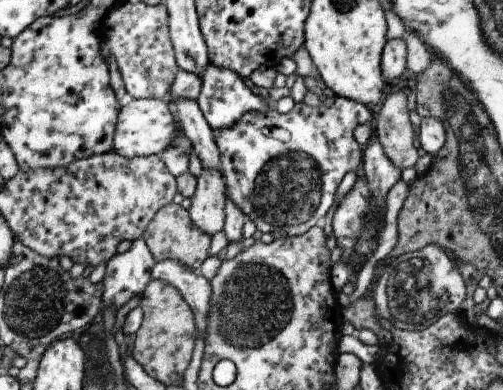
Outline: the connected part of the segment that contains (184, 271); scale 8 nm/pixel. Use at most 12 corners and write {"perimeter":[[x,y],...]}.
{"perimeter":[[176,260],[155,261],[154,281],[180,290],[204,340],[209,281]]}

